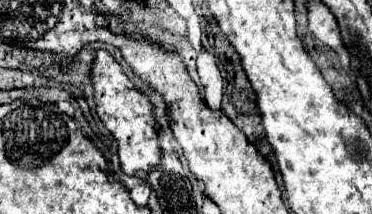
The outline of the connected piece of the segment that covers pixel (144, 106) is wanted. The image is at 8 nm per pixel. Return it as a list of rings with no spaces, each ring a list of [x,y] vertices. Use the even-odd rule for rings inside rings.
[[[96,50],[96,56],[90,64],[90,80],[94,88],[96,114],[118,142],[118,158],[122,170],[126,174],[150,172],[160,162],[160,146],[156,136],[158,124],[152,116],[150,100],[136,90],[136,86],[122,72],[120,64],[106,50]]]

